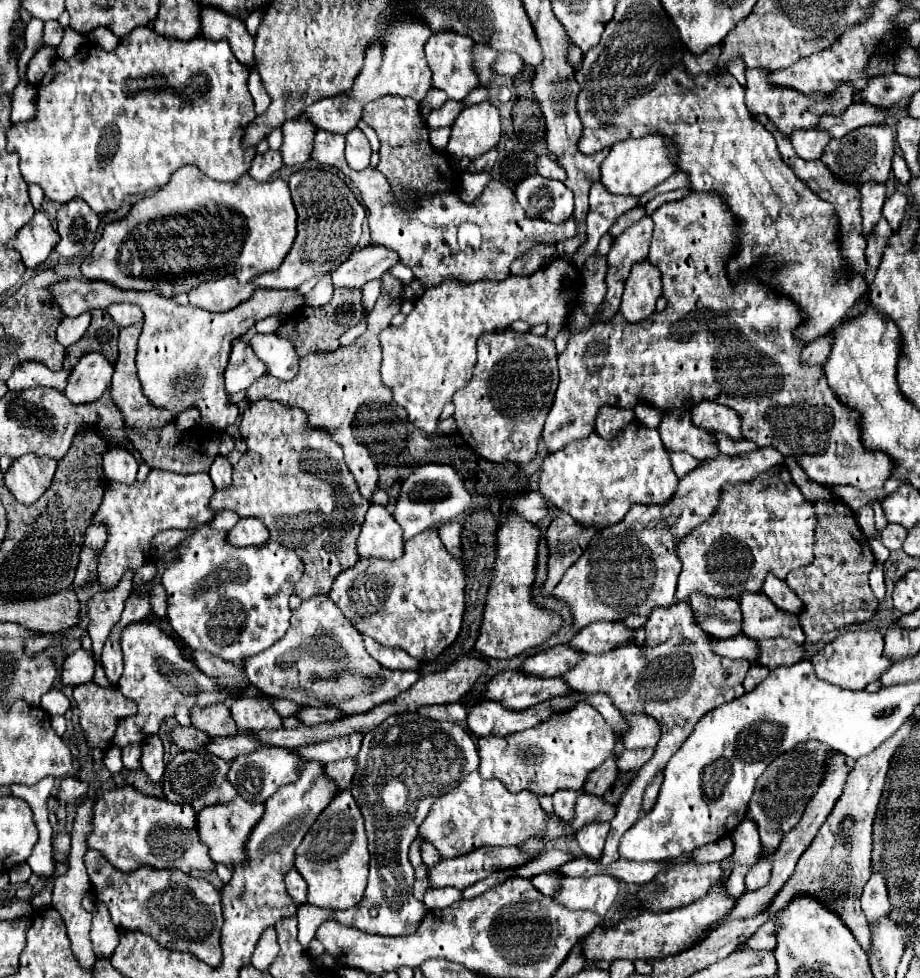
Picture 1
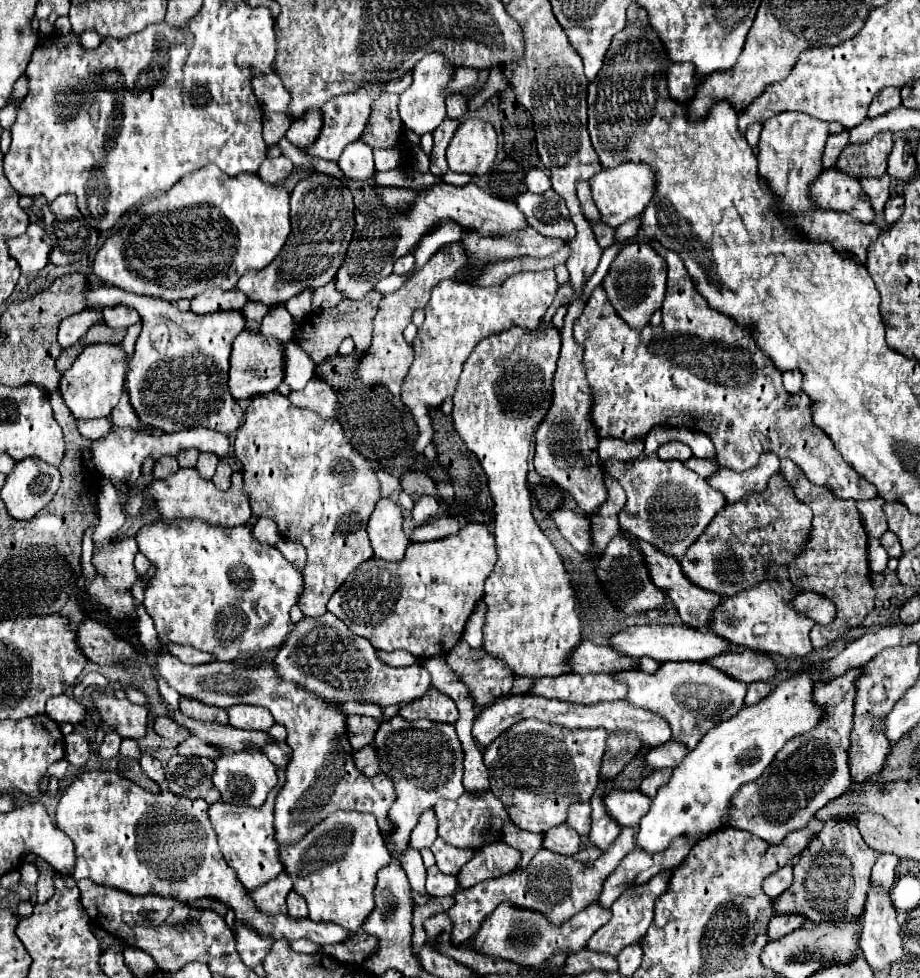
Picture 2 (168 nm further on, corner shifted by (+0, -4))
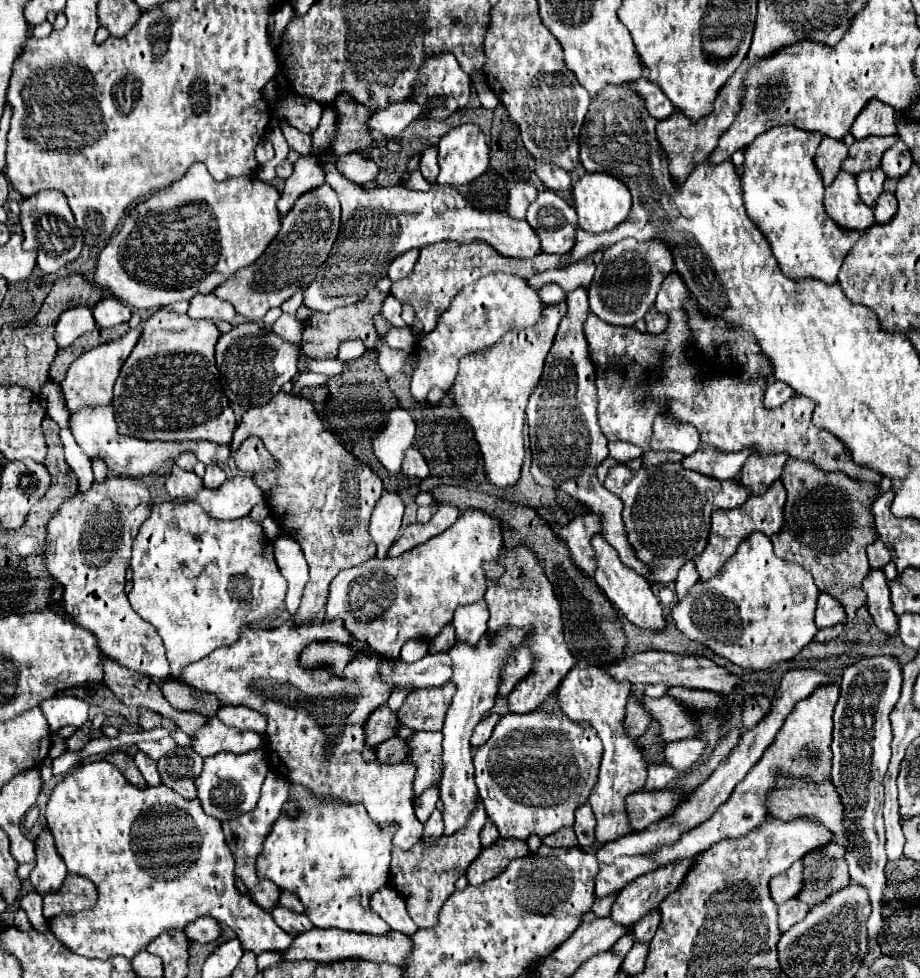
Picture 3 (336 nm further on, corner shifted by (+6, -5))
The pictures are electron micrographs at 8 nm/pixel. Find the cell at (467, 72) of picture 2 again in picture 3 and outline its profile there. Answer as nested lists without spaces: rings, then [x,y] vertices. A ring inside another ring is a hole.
[[[398,102],[398,104],[390,104],[382,110],[376,110],[376,114],[372,114],[370,118],[370,128],[382,132],[386,138],[398,138],[404,128],[414,122],[420,116],[420,106],[414,102]]]

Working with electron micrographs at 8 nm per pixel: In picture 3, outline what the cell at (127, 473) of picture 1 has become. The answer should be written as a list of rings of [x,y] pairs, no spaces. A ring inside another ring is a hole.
[[[84,406],[82,410],[70,414],[68,426],[78,442],[78,446],[90,456],[102,456],[104,462],[108,464],[110,474],[116,476],[130,476],[134,480],[140,480],[142,476],[156,472],[164,468],[168,462],[178,458],[180,452],[192,450],[200,462],[204,464],[226,464],[230,460],[230,448],[228,446],[218,446],[214,442],[142,442],[136,438],[120,438],[116,432],[116,422],[114,422],[114,412],[112,406]]]

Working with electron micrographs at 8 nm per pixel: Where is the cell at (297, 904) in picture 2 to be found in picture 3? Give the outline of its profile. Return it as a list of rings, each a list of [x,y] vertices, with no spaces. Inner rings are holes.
[[[276,908],[276,910],[272,912],[272,918],[274,918],[276,924],[278,924],[284,932],[288,932],[290,936],[298,936],[298,934],[302,934],[302,932],[314,928],[314,924],[312,924],[304,914],[296,914],[296,912],[288,910],[288,908]]]

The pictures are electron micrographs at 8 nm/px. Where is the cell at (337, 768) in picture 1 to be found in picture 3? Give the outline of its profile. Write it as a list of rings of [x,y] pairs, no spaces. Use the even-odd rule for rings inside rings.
[[[394,736],[394,738],[390,738],[390,740],[376,746],[378,760],[386,762],[386,764],[404,762],[408,758],[408,752],[410,752],[410,748],[406,746],[406,740],[398,738],[398,736]]]

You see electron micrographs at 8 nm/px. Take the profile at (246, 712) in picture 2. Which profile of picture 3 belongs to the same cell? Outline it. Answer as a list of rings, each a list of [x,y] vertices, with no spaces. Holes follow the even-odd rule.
[[[222,704],[216,712],[216,716],[226,722],[228,726],[240,728],[240,730],[254,730],[258,734],[264,734],[266,730],[266,716],[246,708],[246,706],[230,706],[230,704]]]

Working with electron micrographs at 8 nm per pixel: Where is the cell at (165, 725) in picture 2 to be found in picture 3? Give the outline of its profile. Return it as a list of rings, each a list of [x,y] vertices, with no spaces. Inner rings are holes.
[[[138,708],[138,716],[140,716],[140,726],[142,730],[152,730],[156,726],[162,726],[162,716],[154,710],[146,710],[146,708]]]

